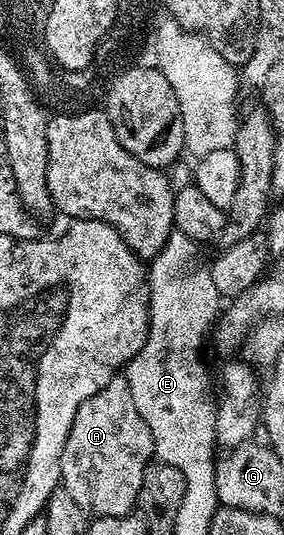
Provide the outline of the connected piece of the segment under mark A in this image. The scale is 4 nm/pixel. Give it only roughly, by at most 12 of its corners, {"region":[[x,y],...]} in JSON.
{"region":[[119,373],[76,409],[61,486],[103,519],[137,508],[154,442]]}

